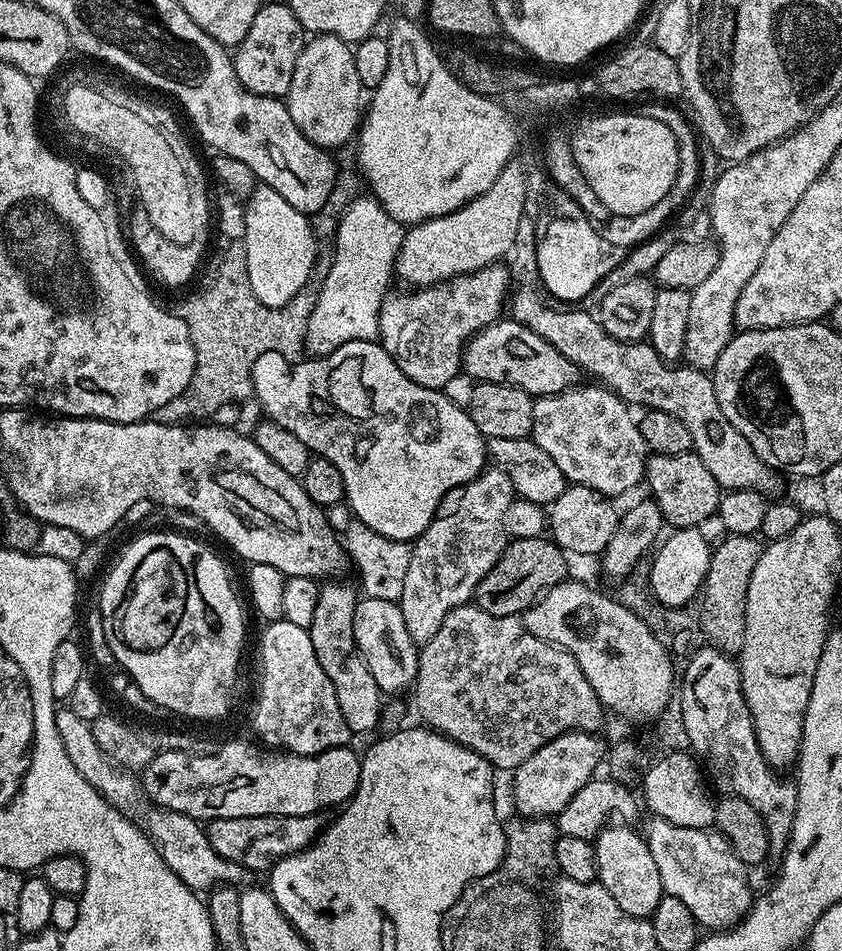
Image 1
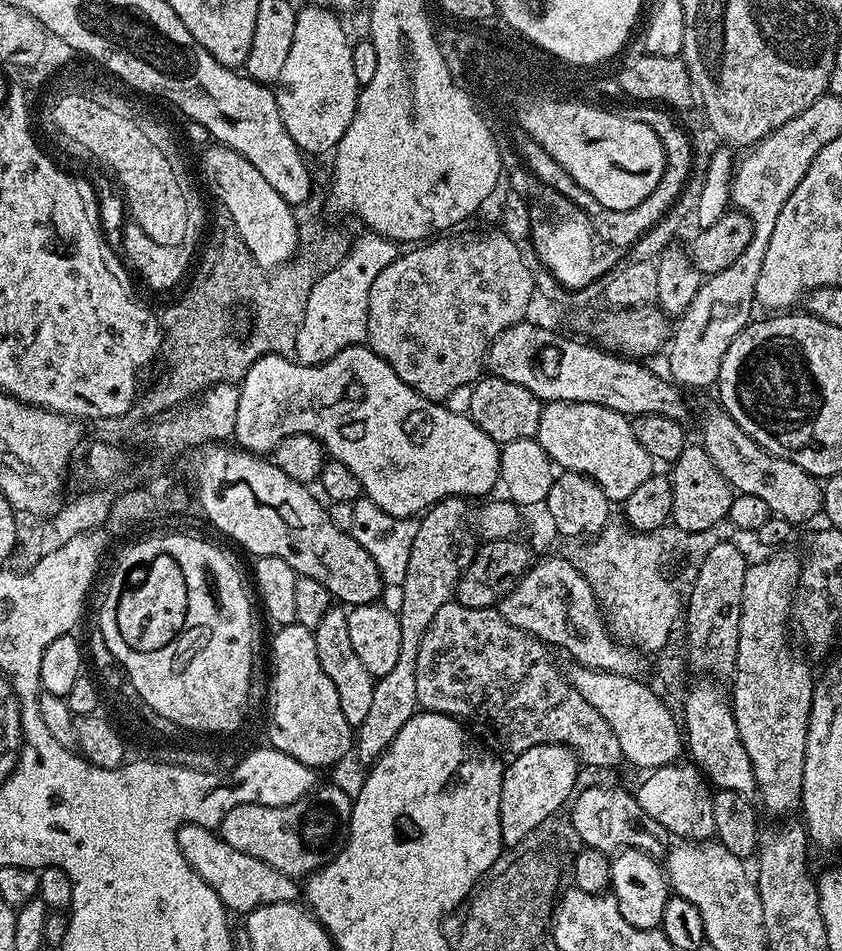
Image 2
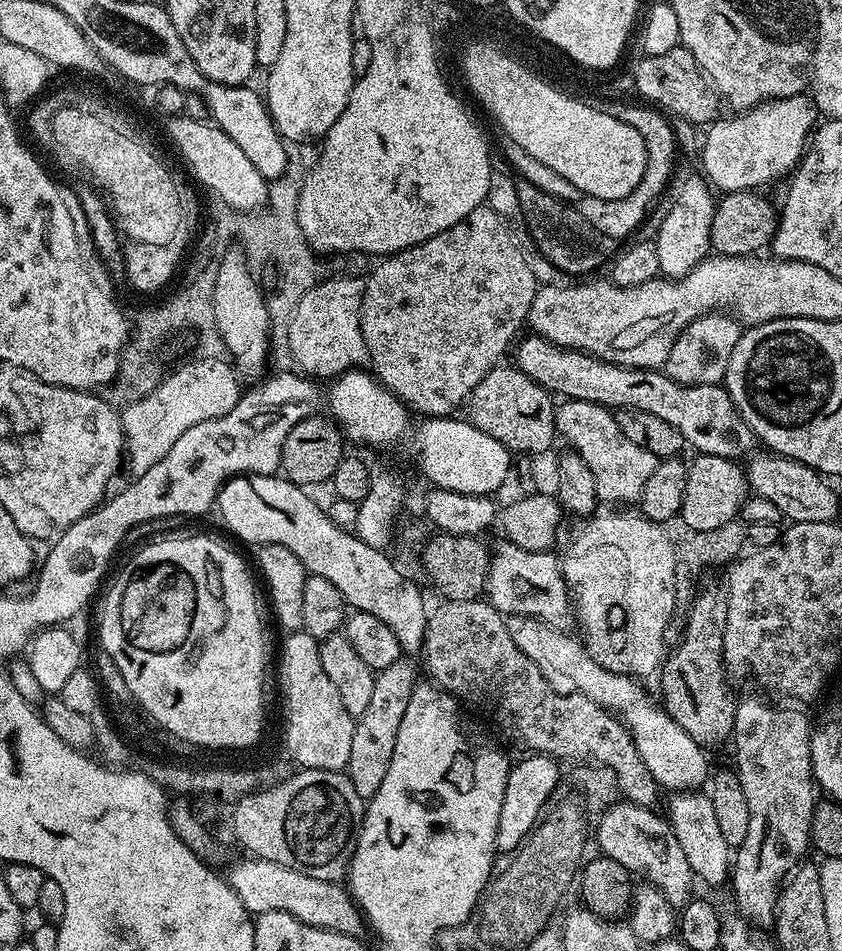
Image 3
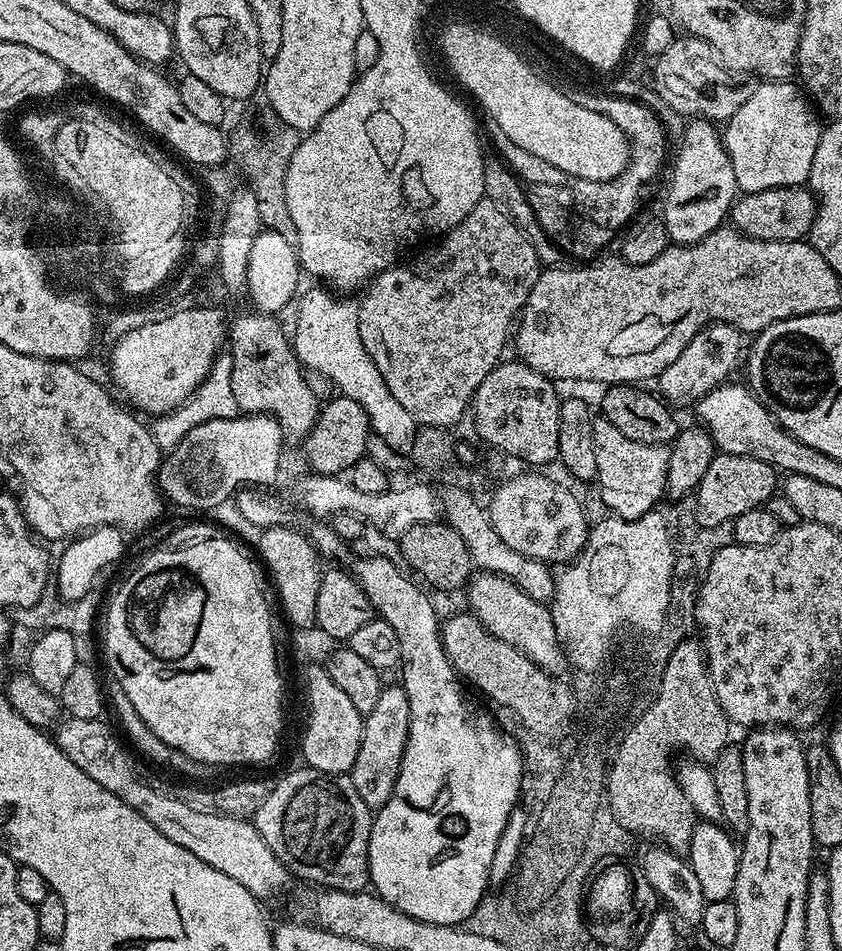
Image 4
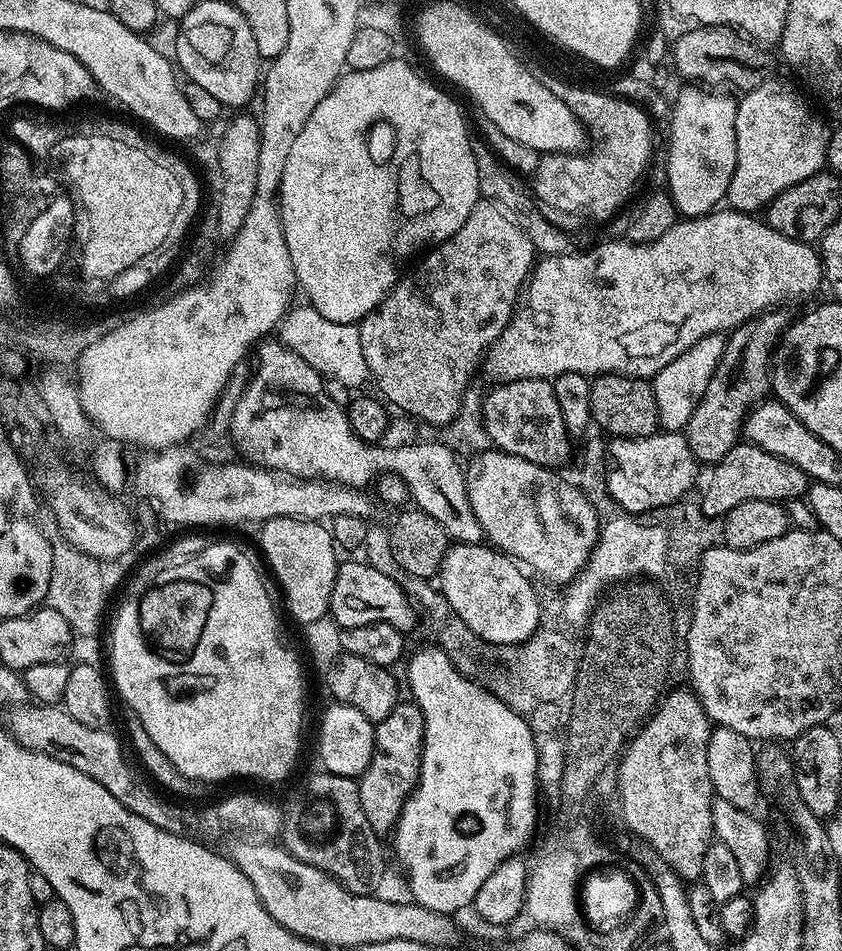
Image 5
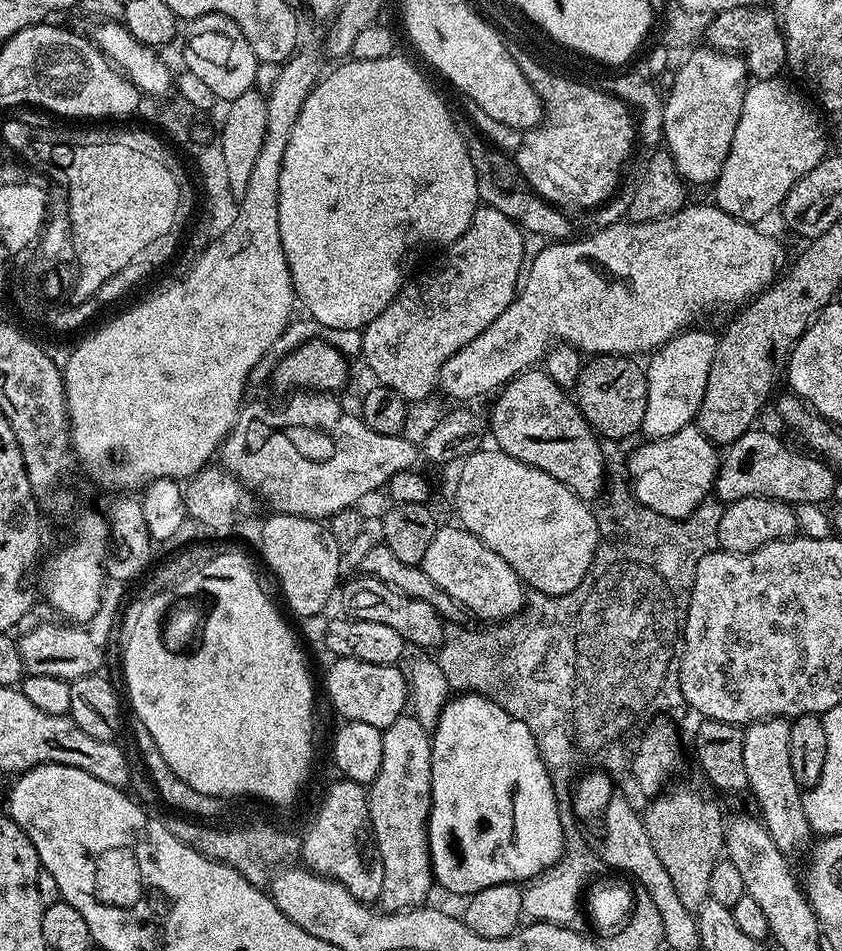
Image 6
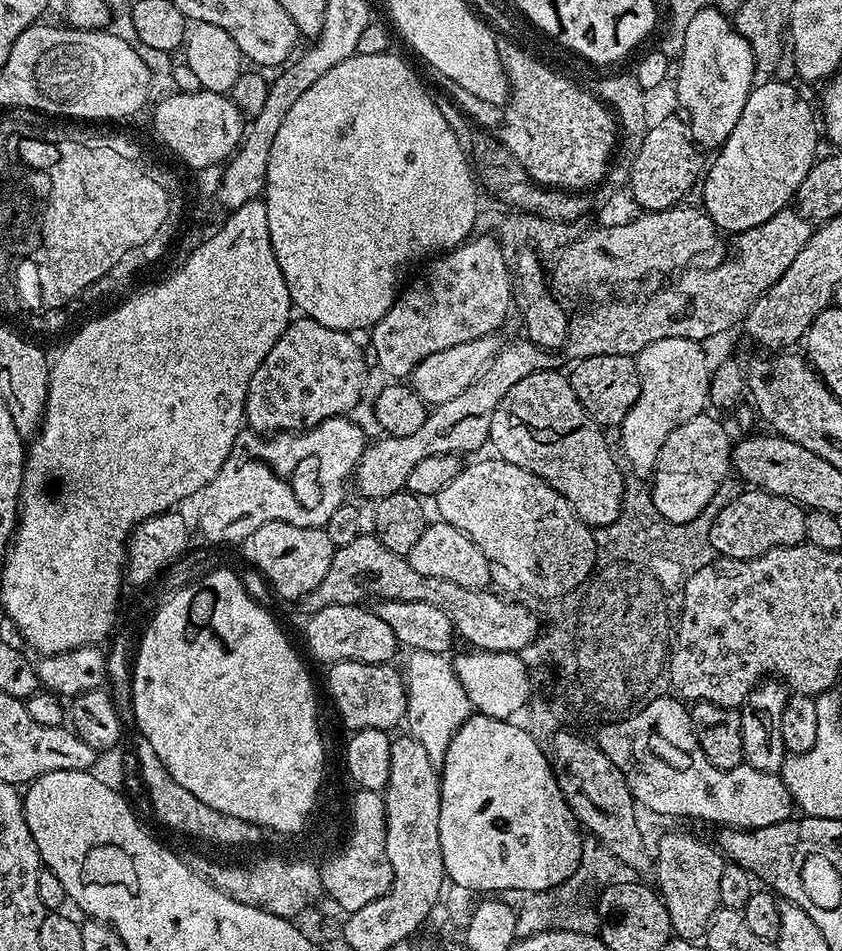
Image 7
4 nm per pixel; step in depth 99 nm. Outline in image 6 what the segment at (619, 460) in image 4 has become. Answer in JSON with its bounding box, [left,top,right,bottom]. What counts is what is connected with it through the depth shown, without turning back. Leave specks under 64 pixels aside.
[627,426,718,520]

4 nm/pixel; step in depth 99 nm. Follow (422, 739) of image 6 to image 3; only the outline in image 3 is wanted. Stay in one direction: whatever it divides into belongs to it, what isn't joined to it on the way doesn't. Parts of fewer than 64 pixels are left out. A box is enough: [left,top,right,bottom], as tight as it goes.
[346,659,418,802]

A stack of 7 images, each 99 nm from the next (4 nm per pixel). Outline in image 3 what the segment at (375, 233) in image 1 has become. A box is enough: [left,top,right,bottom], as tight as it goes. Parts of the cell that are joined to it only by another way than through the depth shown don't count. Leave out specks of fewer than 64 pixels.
[288,276,369,378]

